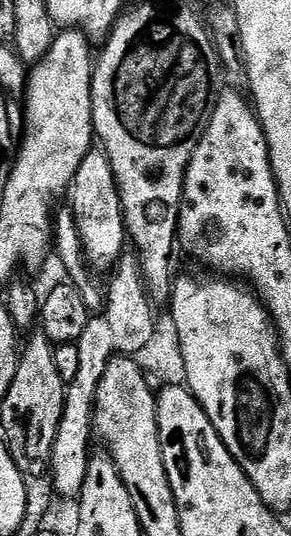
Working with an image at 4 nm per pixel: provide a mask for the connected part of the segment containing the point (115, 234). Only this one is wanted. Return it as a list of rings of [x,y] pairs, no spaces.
[[[93,148],[82,160],[71,185],[70,198],[71,211],[82,238],[87,262],[96,271],[110,271],[124,253],[127,237],[119,186],[116,184],[116,177],[113,176],[107,155],[100,149]]]

